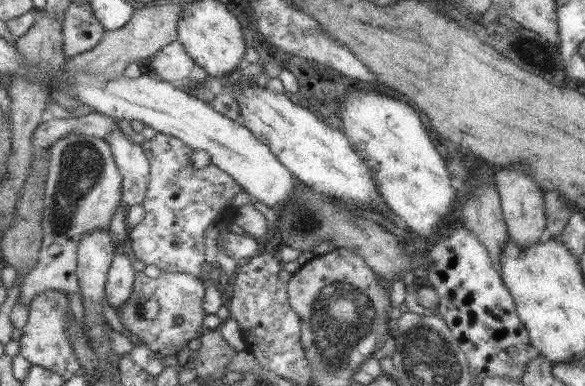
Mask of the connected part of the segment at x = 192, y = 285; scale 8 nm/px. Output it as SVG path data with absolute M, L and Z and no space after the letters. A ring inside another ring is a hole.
M138 272L132 297L118 312L119 321L124 329L123 335L134 346L143 344L148 347L160 359L166 356L177 357L182 350L194 346L207 331L204 328L204 318L207 316L204 298L207 289L208 285L203 280L197 280L185 273L162 272L158 278L152 279L144 272ZM152 298L158 303L159 311L153 320L148 320L144 318L142 310Z

